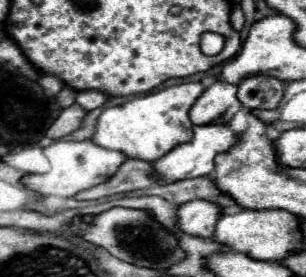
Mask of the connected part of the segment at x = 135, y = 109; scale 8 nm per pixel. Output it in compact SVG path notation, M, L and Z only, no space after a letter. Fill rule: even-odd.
M184 82L126 100L120 106L108 106L98 116L96 130L90 140L102 148L122 152L126 158L152 162L170 152L180 142L190 140L192 122L188 118L188 110L202 94L202 90L204 88L200 82Z

